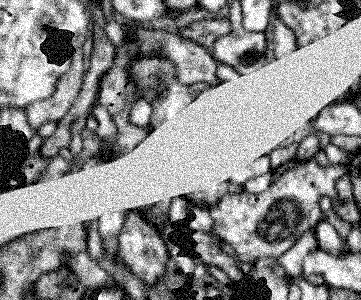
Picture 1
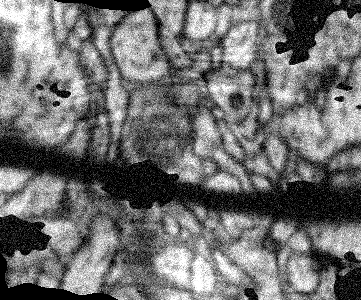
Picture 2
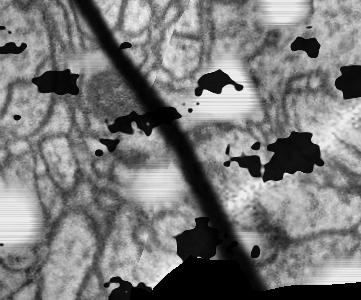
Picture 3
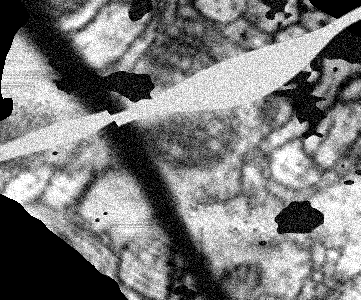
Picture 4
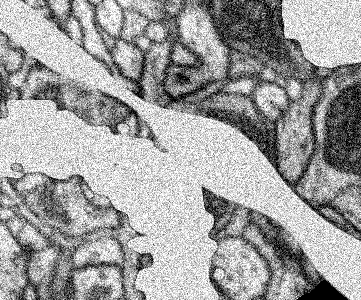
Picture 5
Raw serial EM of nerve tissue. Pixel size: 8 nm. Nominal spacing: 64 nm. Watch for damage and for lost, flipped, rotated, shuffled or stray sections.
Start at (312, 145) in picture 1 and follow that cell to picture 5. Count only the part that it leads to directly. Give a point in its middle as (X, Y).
(29, 238)

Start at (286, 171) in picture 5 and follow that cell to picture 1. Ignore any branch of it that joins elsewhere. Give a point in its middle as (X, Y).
(69, 86)

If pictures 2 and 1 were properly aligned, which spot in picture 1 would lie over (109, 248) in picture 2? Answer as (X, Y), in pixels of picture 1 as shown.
(121, 287)

